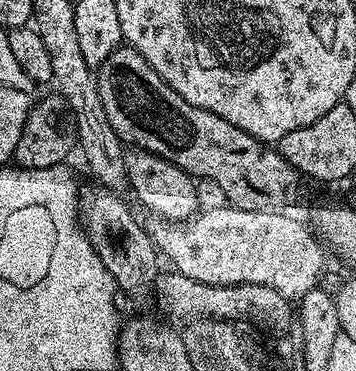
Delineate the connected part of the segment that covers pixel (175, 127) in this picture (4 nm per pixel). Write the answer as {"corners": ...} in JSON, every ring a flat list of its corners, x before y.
{"corners":[[128,45,117,47,111,53,111,57,107,57,107,61,103,61,100,67,96,68,95,74,99,101,103,101,107,121,111,121,111,129,115,129,122,144,171,161,171,165,179,165,179,169,193,176,194,180,215,181,215,185,219,185,219,189,225,191,228,202,239,209,272,211,288,208,285,207,288,203,296,201,303,179,296,169,281,156,280,150,262,143,260,139,251,137,243,129,231,125,231,121,223,121,223,117,207,109,199,109,183,97,179,97,179,93,175,93,171,85,161,80,159,73,155,73,151,65,147,65,145,58,134,47]]}

